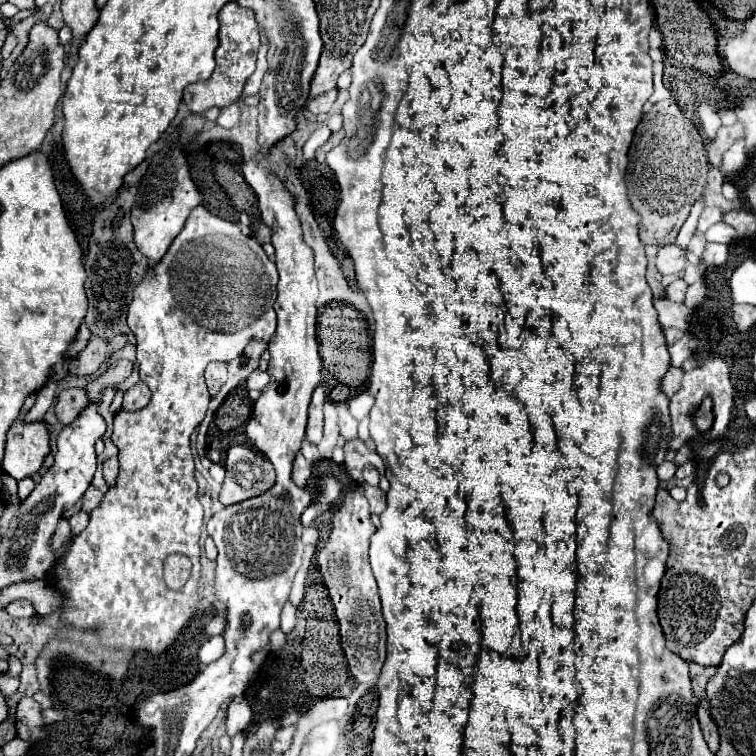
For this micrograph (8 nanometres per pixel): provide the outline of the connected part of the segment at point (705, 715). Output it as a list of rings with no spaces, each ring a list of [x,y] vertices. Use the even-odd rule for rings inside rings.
[[[702,705],[698,707],[698,719],[700,719],[700,729],[704,733],[704,739],[706,739],[708,747],[710,747],[710,751],[716,753],[718,747],[720,747],[720,735],[718,735],[718,729],[716,729],[714,721],[710,721],[708,709],[704,709]]]

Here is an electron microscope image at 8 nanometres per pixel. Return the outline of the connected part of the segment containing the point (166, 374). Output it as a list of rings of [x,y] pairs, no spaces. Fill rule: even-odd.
[[[198,205],[192,209],[182,233],[170,245],[164,261],[134,289],[128,325],[136,335],[140,379],[150,387],[152,397],[150,403],[138,411],[118,411],[114,415],[112,441],[118,447],[120,461],[116,483],[92,511],[88,527],[72,537],[66,555],[44,575],[46,583],[64,595],[60,607],[62,619],[76,629],[92,631],[108,651],[164,653],[202,601],[198,593],[201,575],[198,541],[204,511],[196,495],[190,435],[204,419],[210,403],[204,369],[210,361],[220,359],[228,363],[240,357],[250,339],[270,341],[276,329],[276,313],[272,307],[276,301],[276,285],[276,265],[268,259],[260,243],[242,235],[236,223],[220,219]],[[172,553],[182,553],[192,561],[192,575],[180,591],[168,589],[162,579],[162,563]]]

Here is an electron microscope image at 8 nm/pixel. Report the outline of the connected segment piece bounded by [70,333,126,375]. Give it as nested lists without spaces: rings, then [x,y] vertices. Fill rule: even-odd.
[[[116,333],[110,341],[102,337],[92,337],[84,351],[78,353],[76,361],[70,361],[70,373],[74,375],[92,375],[106,361],[108,355],[122,349],[126,345],[126,335]]]

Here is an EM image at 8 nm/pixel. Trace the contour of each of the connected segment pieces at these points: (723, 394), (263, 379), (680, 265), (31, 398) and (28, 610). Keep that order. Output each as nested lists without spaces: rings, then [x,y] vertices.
[[[720,357],[708,359],[706,363],[702,363],[694,371],[688,371],[684,375],[684,385],[672,397],[670,415],[672,415],[672,427],[674,427],[674,441],[670,443],[670,449],[680,449],[688,441],[700,441],[702,439],[702,433],[698,433],[698,429],[694,425],[694,411],[702,405],[702,401],[708,395],[714,403],[714,425],[708,431],[708,437],[704,441],[714,441],[714,439],[722,439],[722,435],[726,433],[726,429],[730,425],[730,419],[732,419],[732,407],[734,407],[734,387],[730,383],[730,367]]]
[[[256,369],[256,371],[252,371],[250,375],[248,375],[248,379],[246,379],[246,383],[248,383],[248,389],[264,389],[266,387],[266,383],[268,383],[268,373],[266,371],[262,371],[262,369]]]
[[[676,243],[660,247],[658,255],[656,255],[656,267],[662,275],[670,275],[670,273],[678,273],[684,271],[684,267],[688,265],[686,259],[686,251],[682,247],[678,247]]]
[[[36,393],[28,395],[18,419],[10,425],[6,435],[6,455],[4,455],[4,471],[10,473],[14,479],[24,479],[34,475],[44,457],[50,453],[48,443],[48,429],[42,421],[28,423],[24,417],[32,409],[36,401]]]
[[[14,601],[14,603],[6,605],[6,611],[12,617],[34,617],[36,615],[36,609],[32,609],[32,605],[30,603],[24,603],[24,601]]]

